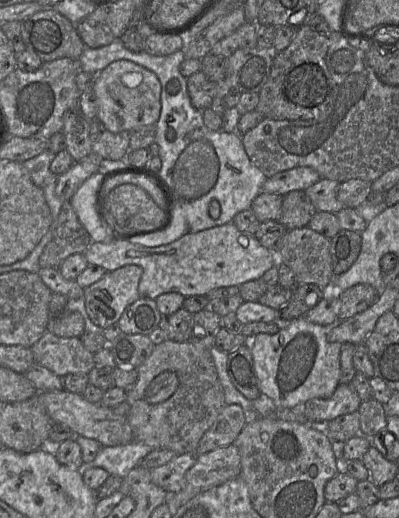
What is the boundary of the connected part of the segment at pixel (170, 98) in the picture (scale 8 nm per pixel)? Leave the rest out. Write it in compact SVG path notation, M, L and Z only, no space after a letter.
M120 39L100 48L89 48L85 46L78 62L81 71L99 74L110 63L117 60L129 60L154 72L161 85L161 113L155 125L155 143L159 149L162 162L160 175L171 187L176 204L184 212L189 232L199 232L215 226L221 226L233 221L235 215L251 209L253 200L263 191L262 187L267 177L249 159L242 138L237 132L212 131L203 122L202 111L196 109L190 100L187 88L187 78L180 72L180 66L186 59L184 49L169 55L157 56L144 51L133 52L128 50Z

